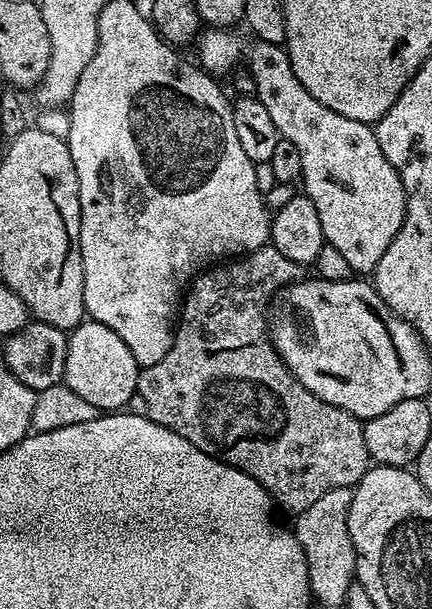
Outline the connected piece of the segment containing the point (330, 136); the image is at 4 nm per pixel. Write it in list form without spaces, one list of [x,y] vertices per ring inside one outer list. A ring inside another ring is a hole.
[[[263,40],[254,42],[250,48],[250,76],[254,79],[253,91],[258,100],[264,102],[268,114],[272,114],[272,123],[276,125],[279,137],[292,142],[300,153],[300,188],[312,206],[316,206],[316,214],[320,214],[320,230],[324,230],[326,243],[336,246],[336,251],[347,260],[348,266],[352,266],[355,274],[373,273],[380,258],[384,258],[384,250],[392,246],[392,238],[396,238],[406,213],[404,182],[400,182],[400,174],[392,162],[384,158],[384,150],[380,150],[374,128],[364,122],[344,118],[344,114],[336,114],[336,110],[324,106],[324,102],[316,102],[316,98],[300,86],[300,78],[296,78],[283,45]]]

